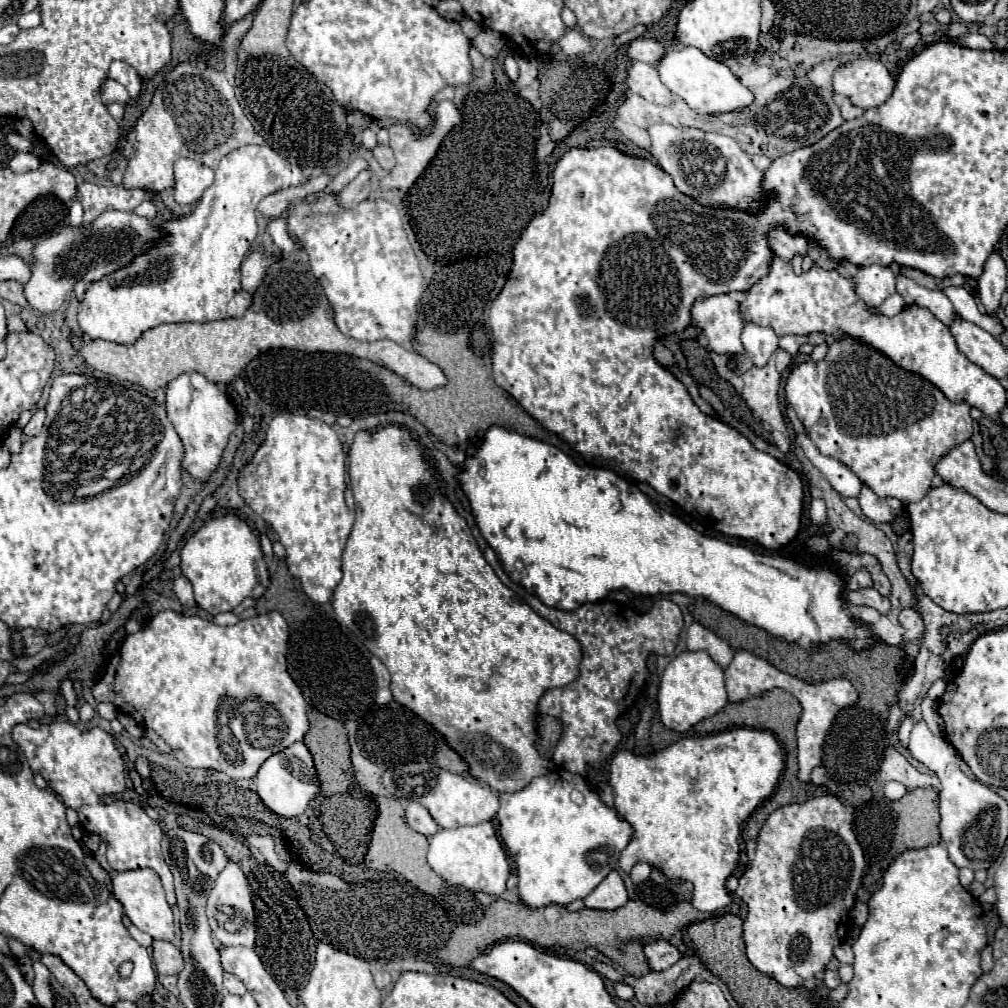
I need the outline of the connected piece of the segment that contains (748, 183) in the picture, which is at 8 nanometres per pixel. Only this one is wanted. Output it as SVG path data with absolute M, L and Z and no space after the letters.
M654 123L648 127L650 133L650 153L654 155L654 159L658 161L658 165L672 175L674 185L694 197L698 203L702 205L710 205L710 207L738 207L742 211L760 211L764 205L764 191L760 187L762 183L762 171L754 167L754 163L750 161L748 153L744 153L738 143L732 137L726 135L718 135L718 133L706 133L700 129L692 129L692 127L674 127L668 123Z

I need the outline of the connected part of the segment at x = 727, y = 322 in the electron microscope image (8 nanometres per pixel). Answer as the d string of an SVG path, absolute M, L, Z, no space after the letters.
M714 295L694 303L694 327L704 331L708 349L716 353L744 353L740 333L746 321L740 315L740 303L730 295Z

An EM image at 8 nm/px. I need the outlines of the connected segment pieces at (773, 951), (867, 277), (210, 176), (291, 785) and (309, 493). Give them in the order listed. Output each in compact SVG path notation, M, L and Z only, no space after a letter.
M834 795L776 809L760 831L752 865L738 881L736 895L748 905L748 917L744 921L746 955L760 973L770 975L784 987L802 987L816 973L824 971L834 947L844 941L848 911L854 905L866 867L862 847L852 831L852 813L854 809L842 805Z
M866 265L854 275L856 295L872 307L878 307L884 299L896 293L896 277L888 267Z
M180 159L174 165L174 175L176 175L174 197L182 205L198 201L204 189L210 187L214 181L214 171L194 159Z
M294 743L288 749L272 755L266 759L254 777L256 793L264 801L268 809L278 813L280 817L300 817L306 807L312 803L312 799L320 793L318 775L314 771L314 759L304 743Z
M287 411L277 413L268 427L266 441L260 445L254 459L240 471L238 487L244 501L278 533L278 539L286 549L288 569L300 579L304 593L314 603L328 603L334 587L342 579L340 559L354 525L354 513L344 503L346 455L336 431L320 419L310 419Z

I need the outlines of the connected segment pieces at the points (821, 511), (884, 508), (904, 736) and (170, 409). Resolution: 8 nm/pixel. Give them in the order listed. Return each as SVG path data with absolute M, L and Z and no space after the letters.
M820 497L812 499L812 503L810 503L810 517L812 517L812 521L816 525L822 525L826 521L826 505L824 505L824 501Z
M866 485L860 493L860 507L862 513L874 523L890 523L904 509L904 505L898 499L882 499Z
M912 713L912 715L906 715L906 719L900 723L898 735L900 735L900 741L902 741L902 745L908 745L908 737L910 737L910 731L912 731L914 723L916 723L916 715L914 715L914 713Z
M184 373L166 387L166 413L178 437L184 443L182 469L194 479L206 483L216 473L230 435L236 429L236 409L226 393L200 373Z

